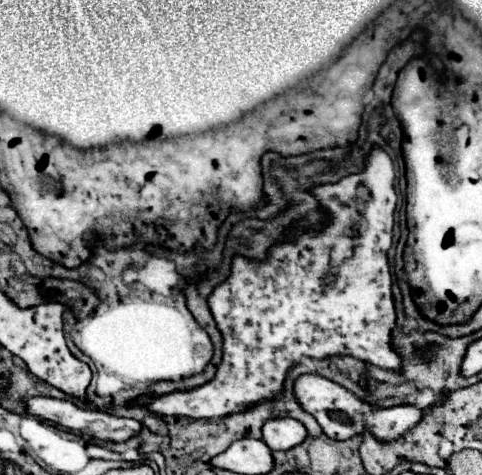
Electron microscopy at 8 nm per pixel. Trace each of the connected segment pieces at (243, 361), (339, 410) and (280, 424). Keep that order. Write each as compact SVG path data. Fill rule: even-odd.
M376 149L370 152L364 171L356 177L350 175L336 185L316 187L312 193L332 213L330 225L319 231L299 231L296 227L289 230L283 243L272 246L274 249L270 249L266 263L236 257L232 275L208 297L208 307L224 337L224 357L216 377L184 393L170 393L156 399L144 397L140 401L148 403L152 413L182 415L188 419L214 419L240 413L262 399L276 397L292 361L300 361L302 355L324 359L342 353L398 371L400 355L390 345L396 313L386 257L392 245L392 215L397 204L395 179L392 159ZM358 183L372 191L372 199L362 201L356 195ZM336 245L352 251L344 307L336 303L336 291L324 291L320 287L324 275L330 271L330 255ZM372 275L376 275L376 319L372 319Z
M300 375L294 381L294 397L300 403L300 407L320 423L322 431L330 439L336 439L336 441L346 441L346 439L354 437L356 433L364 433L366 429L370 429L378 441L388 443L388 441L394 441L394 439L406 435L422 419L422 409L418 409L416 405L398 405L398 407L390 407L390 409L370 407L370 405L362 403L358 397L354 397L350 391L346 391L344 387L324 379L320 375Z
M276 417L276 419L268 419L262 427L262 441L272 449L272 451L280 451L280 449L292 449L300 443L304 443L304 439L308 437L306 427L290 417Z

